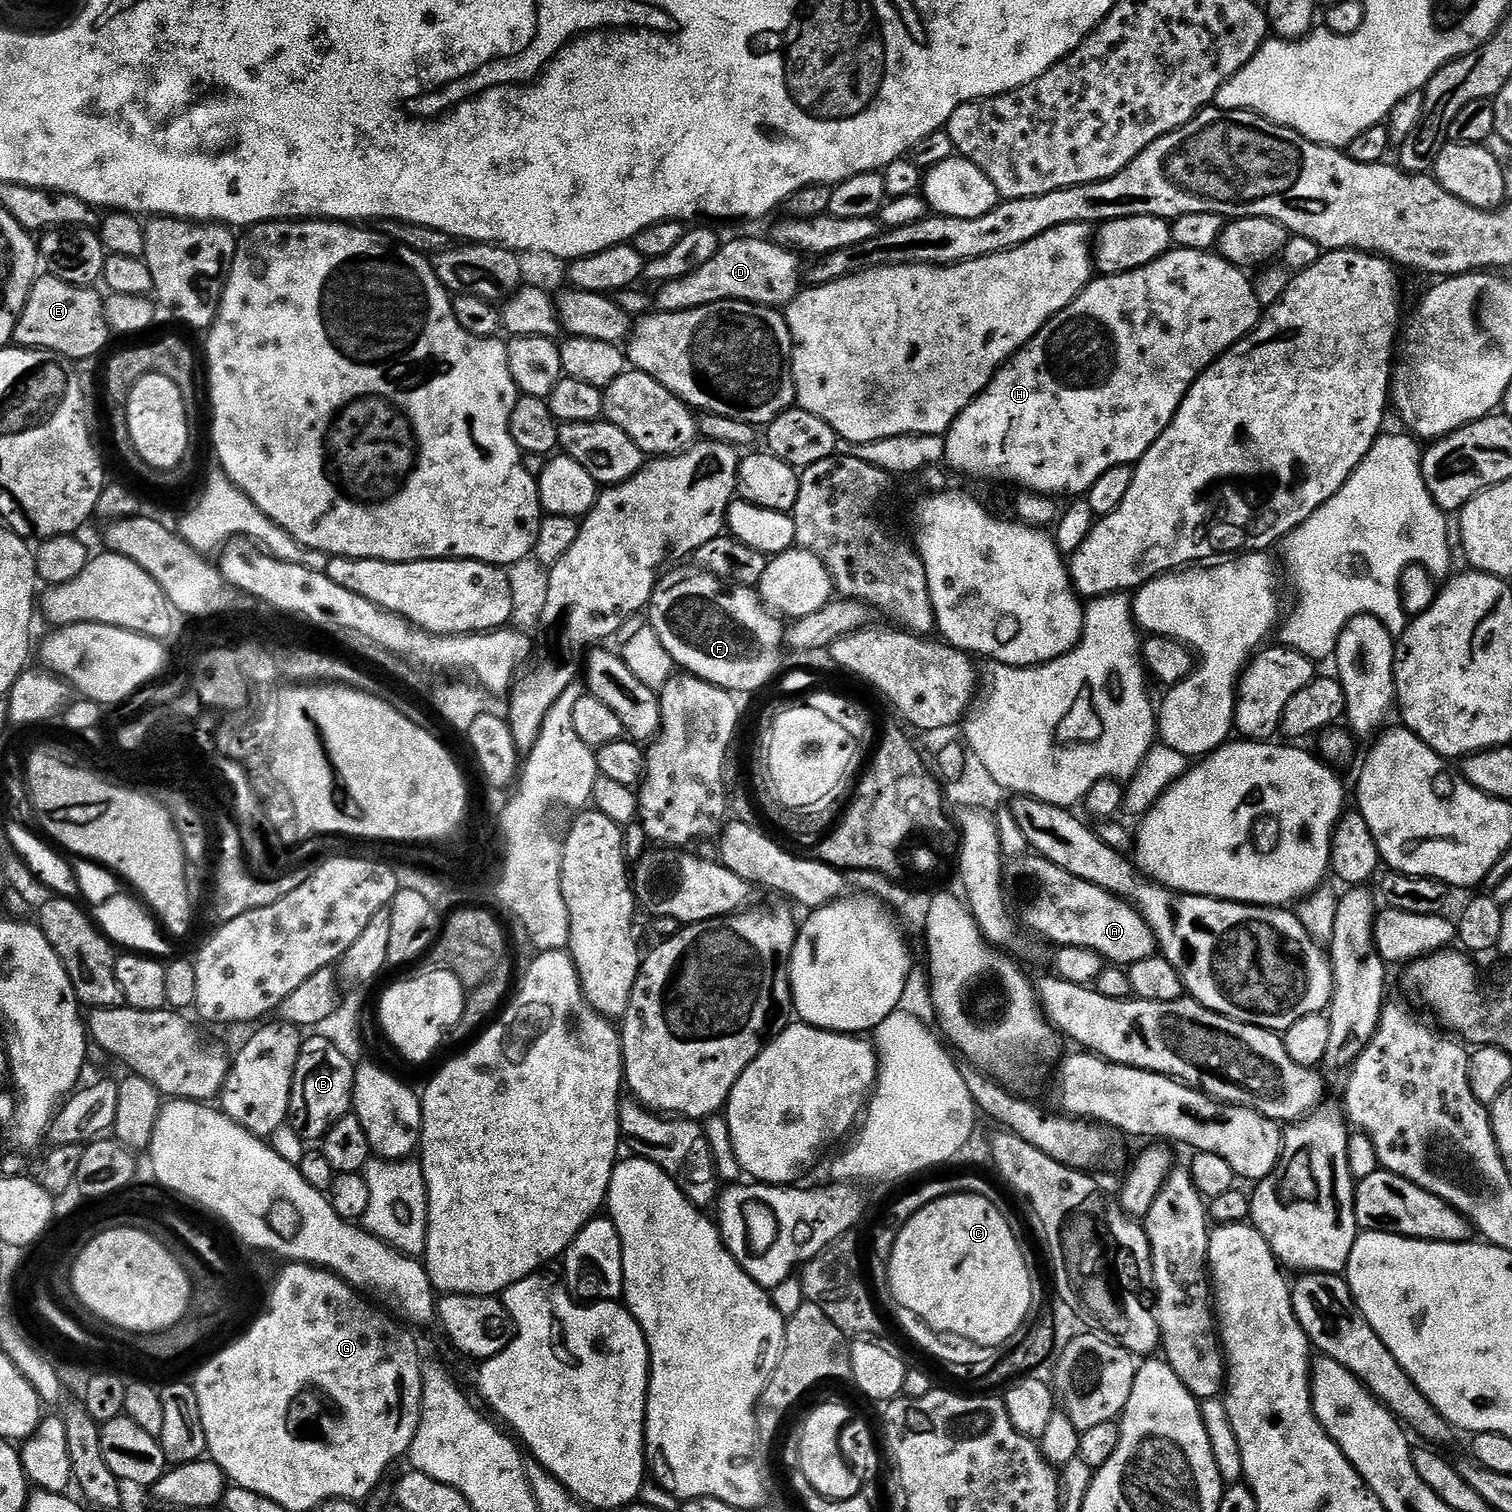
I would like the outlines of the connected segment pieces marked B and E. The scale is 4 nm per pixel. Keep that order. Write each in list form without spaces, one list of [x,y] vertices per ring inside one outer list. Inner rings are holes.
[[[310,1037],[301,1043],[298,1066],[294,1070],[294,1086],[288,1114],[290,1128],[300,1140],[319,1141],[329,1128],[353,1111],[352,1091],[354,1090],[354,1062],[346,1058],[337,1046],[326,1038]]]
[[[44,274],[37,279],[28,292],[26,306],[20,311],[16,321],[15,343],[22,348],[41,350],[45,348],[48,354],[65,357],[72,362],[79,362],[92,357],[99,357],[99,352],[108,344],[110,329],[108,320],[104,316],[104,300],[92,288],[79,288],[67,284],[51,274]]]

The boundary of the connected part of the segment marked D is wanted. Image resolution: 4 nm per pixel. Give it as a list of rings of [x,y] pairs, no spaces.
[[[732,240],[721,243],[718,254],[706,262],[697,272],[691,272],[680,280],[669,280],[661,283],[660,289],[654,292],[654,308],[656,312],[685,312],[695,308],[705,308],[707,304],[722,304],[725,302],[739,302],[741,304],[754,304],[762,308],[773,310],[783,309],[792,303],[802,291],[802,268],[800,272],[801,257],[795,251],[780,247],[768,240]]]

